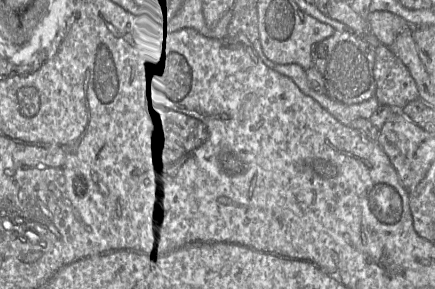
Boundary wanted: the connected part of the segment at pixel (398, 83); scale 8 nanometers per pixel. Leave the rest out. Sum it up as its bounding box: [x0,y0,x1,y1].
[373,46,418,110]

